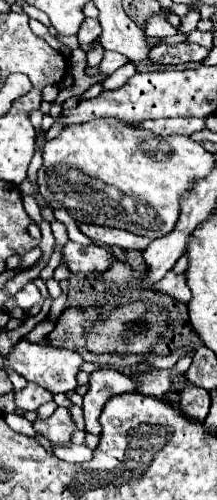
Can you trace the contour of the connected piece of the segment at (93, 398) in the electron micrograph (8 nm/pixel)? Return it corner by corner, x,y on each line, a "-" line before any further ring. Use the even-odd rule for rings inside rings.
100,369
90,373
90,383
88,391
84,393
82,401
82,411
84,411
84,423
86,431
92,435
100,435
100,413
106,405
108,399
114,395
124,395
124,393
138,393
138,379
132,375
124,375
116,369

